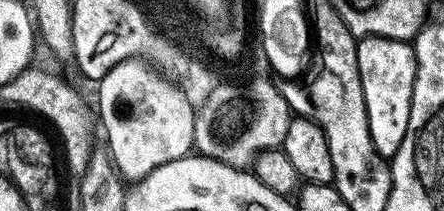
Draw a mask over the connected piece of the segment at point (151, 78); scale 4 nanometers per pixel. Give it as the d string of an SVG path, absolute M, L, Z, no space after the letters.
M134 59L111 67L111 71L107 71L107 75L101 78L99 88L101 88L101 125L109 135L111 145L109 149L116 168L123 171L126 178L129 176L130 182L141 181L151 170L163 163L171 163L180 157L190 156L194 148L195 105L180 84L177 86L177 83L155 71L154 66L144 60Z

